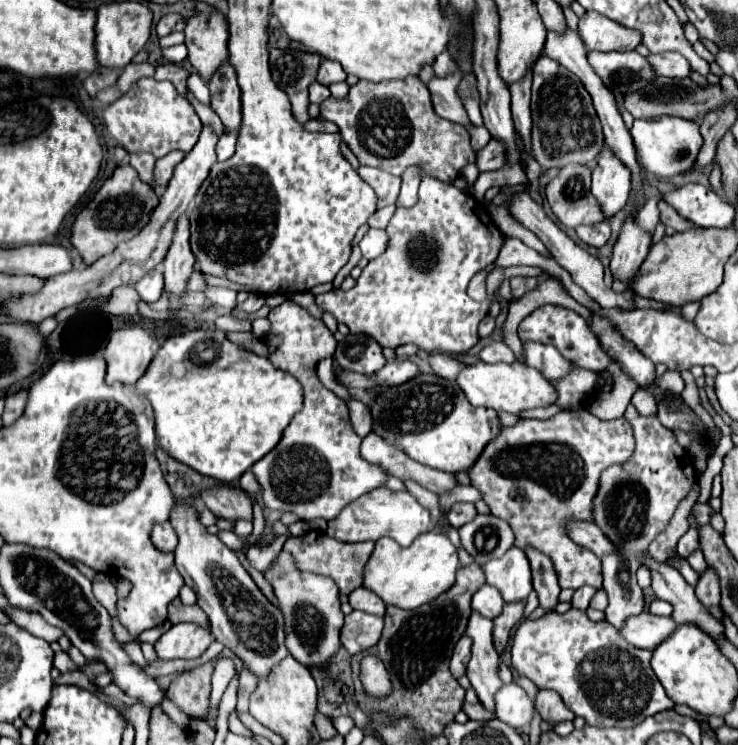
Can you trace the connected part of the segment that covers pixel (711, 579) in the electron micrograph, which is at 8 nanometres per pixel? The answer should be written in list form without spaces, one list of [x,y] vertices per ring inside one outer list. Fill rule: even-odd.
[[[706,567],[696,583],[696,597],[704,607],[720,605],[720,583],[714,567]]]

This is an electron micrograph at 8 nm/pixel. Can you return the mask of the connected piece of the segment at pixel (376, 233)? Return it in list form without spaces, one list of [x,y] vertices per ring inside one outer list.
[[[370,229],[360,241],[360,249],[366,259],[376,259],[386,251],[386,247],[388,247],[388,235],[384,229]]]

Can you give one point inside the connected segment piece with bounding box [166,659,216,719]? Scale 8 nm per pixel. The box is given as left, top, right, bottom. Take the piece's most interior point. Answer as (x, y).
(190, 691)

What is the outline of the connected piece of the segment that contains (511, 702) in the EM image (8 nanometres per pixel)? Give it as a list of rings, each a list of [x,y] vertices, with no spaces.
[[[514,681],[508,685],[502,685],[496,691],[496,717],[516,729],[528,725],[532,721],[532,701],[526,695],[526,691],[516,685]]]

